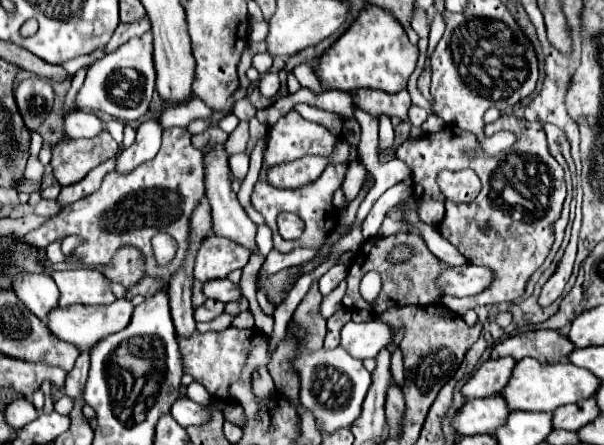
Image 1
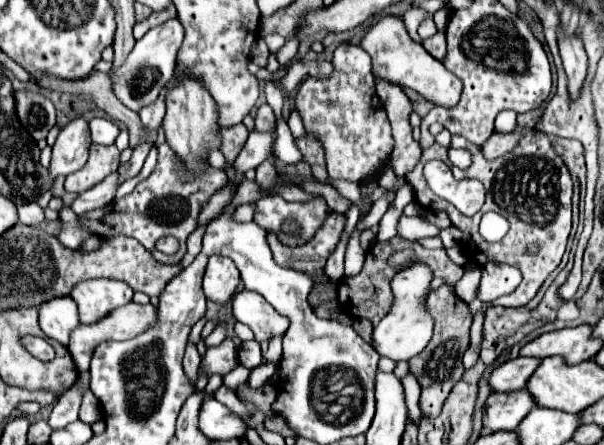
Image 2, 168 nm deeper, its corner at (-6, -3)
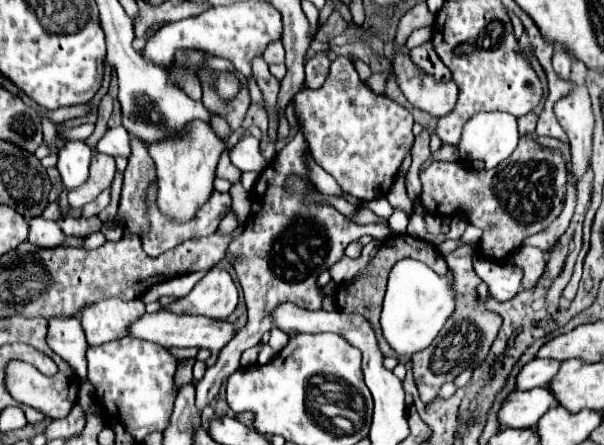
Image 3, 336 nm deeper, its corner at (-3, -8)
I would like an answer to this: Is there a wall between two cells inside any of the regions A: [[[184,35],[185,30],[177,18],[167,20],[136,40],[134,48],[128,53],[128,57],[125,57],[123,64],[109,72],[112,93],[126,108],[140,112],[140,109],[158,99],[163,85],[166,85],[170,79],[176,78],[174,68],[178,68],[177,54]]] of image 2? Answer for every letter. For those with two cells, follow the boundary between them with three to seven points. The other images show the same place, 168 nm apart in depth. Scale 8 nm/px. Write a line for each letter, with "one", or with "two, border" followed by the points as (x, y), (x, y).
A: one

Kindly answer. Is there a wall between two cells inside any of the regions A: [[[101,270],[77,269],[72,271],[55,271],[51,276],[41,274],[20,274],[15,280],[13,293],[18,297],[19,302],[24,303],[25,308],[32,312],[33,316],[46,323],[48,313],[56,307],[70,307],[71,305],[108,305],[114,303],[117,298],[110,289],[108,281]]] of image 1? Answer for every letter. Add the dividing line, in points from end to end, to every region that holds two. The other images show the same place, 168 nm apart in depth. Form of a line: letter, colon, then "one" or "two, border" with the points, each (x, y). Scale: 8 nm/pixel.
A: two, border (51, 275), (59, 293), (59, 305)

